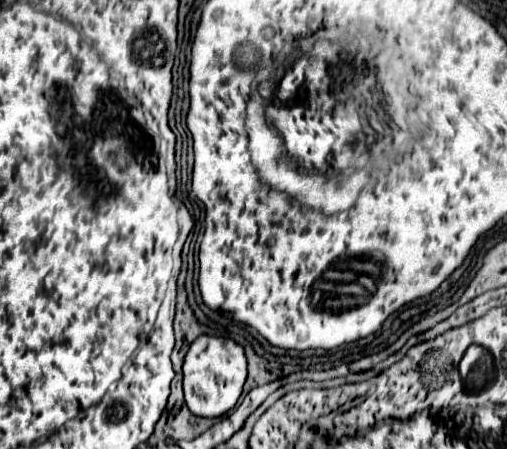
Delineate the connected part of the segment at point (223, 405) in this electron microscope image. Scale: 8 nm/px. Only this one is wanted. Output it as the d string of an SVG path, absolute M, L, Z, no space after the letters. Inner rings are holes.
M200 336L192 342L184 366L184 398L194 416L218 418L234 408L246 382L246 356L242 346L228 338Z

